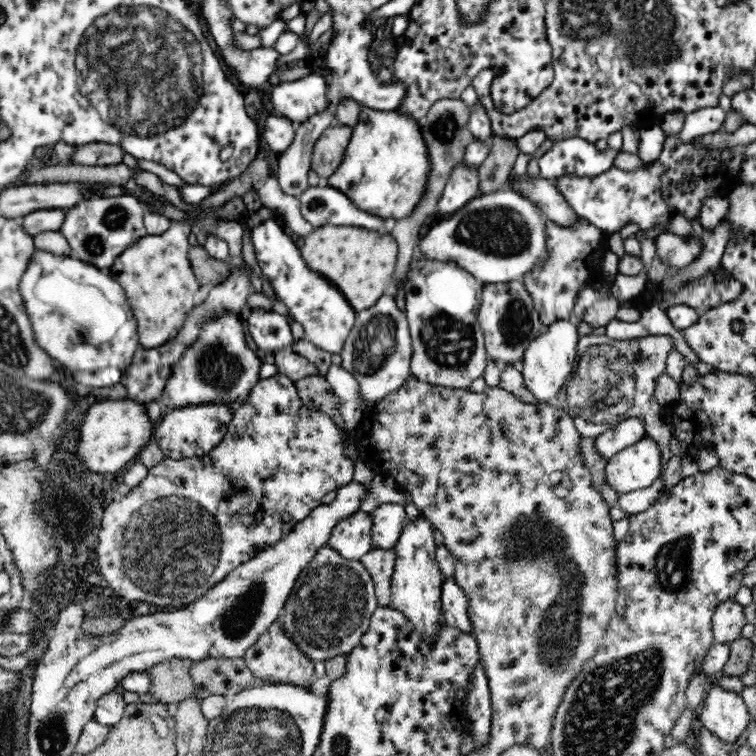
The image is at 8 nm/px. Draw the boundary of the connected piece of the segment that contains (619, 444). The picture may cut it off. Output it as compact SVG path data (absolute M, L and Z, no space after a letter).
M630 416L597 436L595 447L597 453L609 461L614 454L636 444L636 441L645 436L645 424L639 418Z

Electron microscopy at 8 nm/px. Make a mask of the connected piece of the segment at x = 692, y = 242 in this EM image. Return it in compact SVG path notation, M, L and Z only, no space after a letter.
M669 232L656 237L655 247L655 254L661 258L667 268L672 269L682 269L688 266L703 249L700 236L683 238Z

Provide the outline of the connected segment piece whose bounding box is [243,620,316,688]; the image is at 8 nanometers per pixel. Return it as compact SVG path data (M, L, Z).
M276 620L267 632L262 635L254 647L251 647L243 657L245 664L259 680L272 683L300 685L310 687L315 680L314 661L300 651L296 642L284 633L282 621Z

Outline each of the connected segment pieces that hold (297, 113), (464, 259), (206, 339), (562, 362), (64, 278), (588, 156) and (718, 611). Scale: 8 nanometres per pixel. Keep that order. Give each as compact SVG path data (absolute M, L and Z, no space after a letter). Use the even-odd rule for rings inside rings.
M310 74L292 82L278 82L273 80L266 89L267 109L290 119L296 127L308 117L316 116L326 110L327 78L318 74Z
M506 188L494 193L479 194L450 216L431 223L429 232L416 244L416 255L426 259L454 262L474 275L481 283L496 284L521 280L536 263L547 259L547 232L545 224L550 221L526 196Z
M228 312L216 319L206 321L195 341L185 348L180 360L171 366L171 375L166 381L160 403L169 410L190 404L242 404L250 390L260 382L262 358L253 347L248 332L244 331L242 319Z
M573 319L549 324L544 334L538 335L528 345L519 364L525 387L539 401L554 402L557 394L571 378L577 363L578 326Z
M36 249L18 287L38 346L72 372L123 367L132 362L141 344L128 297L122 286L96 265Z
M567 138L566 140L556 141L551 149L538 158L537 166L541 177L551 181L564 176L588 176L589 178L594 178L614 167L614 158L619 152L620 150L612 150L609 147L606 151L598 151L594 147L594 143L583 138Z
M735 598L721 602L714 611L712 632L716 643L729 644L741 637L742 627L746 626L744 606Z

